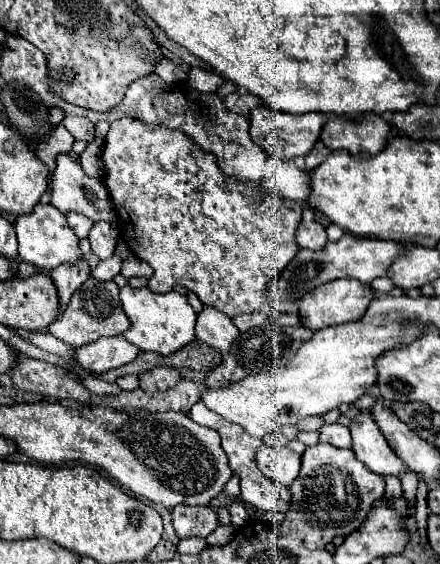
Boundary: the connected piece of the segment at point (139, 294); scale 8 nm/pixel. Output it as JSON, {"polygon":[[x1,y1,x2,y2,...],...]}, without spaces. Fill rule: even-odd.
{"polygon":[[123,286,121,288,121,304,123,310,131,322,129,330,123,332,123,336,135,344,139,350,149,350,157,352,161,356,173,354,187,346,195,338,195,310,187,302,187,298,179,292,167,292,167,294,157,294,149,288,131,288]]}

